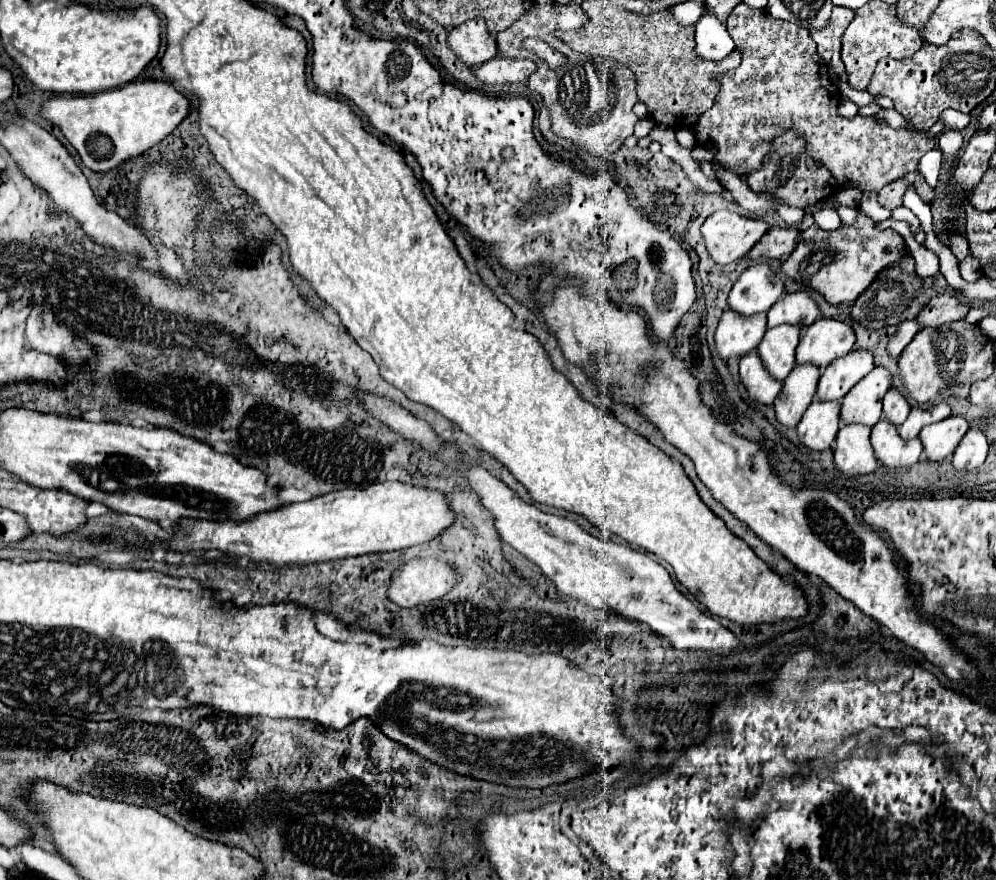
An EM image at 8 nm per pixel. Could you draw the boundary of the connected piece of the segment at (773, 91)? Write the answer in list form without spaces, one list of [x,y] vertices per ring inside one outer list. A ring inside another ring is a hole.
[[[740,2],[728,16],[728,32],[742,54],[742,64],[720,78],[720,92],[714,106],[706,110],[704,116],[694,124],[696,142],[712,152],[712,162],[716,166],[744,178],[762,167],[762,162],[770,154],[772,142],[778,134],[794,130],[800,138],[804,138],[808,156],[824,166],[830,166],[830,172],[842,188],[866,188],[878,192],[882,186],[904,178],[908,172],[916,170],[918,160],[934,148],[934,138],[894,130],[888,124],[876,120],[874,116],[854,116],[852,120],[842,118],[838,114],[838,86],[828,80],[826,64],[818,58],[816,44],[810,32],[800,28],[798,24],[776,20],[766,10],[748,8],[744,2]],[[762,116],[772,118],[762,124]]]

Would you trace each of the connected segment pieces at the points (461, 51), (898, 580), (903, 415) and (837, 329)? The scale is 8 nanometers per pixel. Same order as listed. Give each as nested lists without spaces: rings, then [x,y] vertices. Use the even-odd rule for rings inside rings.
[[[482,18],[452,28],[452,32],[448,32],[448,46],[466,66],[478,66],[498,54],[496,38],[488,32]]]
[[[565,286],[564,290],[556,290],[552,304],[544,308],[544,316],[550,324],[550,332],[558,338],[558,344],[566,360],[594,376],[604,386],[606,396],[616,396],[618,400],[634,406],[642,416],[656,424],[670,444],[674,444],[678,450],[692,458],[692,462],[696,464],[698,478],[710,488],[712,496],[718,502],[722,502],[736,518],[746,522],[764,542],[778,548],[796,568],[822,578],[840,596],[854,602],[864,614],[888,626],[898,640],[924,652],[926,658],[938,664],[950,680],[960,680],[960,674],[976,678],[976,670],[972,668],[972,664],[968,664],[964,656],[958,656],[952,650],[944,634],[934,626],[918,620],[908,598],[906,580],[902,578],[896,566],[896,558],[892,550],[886,546],[886,542],[870,526],[858,522],[854,518],[852,508],[836,494],[828,490],[810,488],[794,492],[792,488],[782,484],[778,476],[772,474],[766,454],[754,442],[736,436],[728,424],[716,422],[710,408],[706,408],[698,398],[698,380],[686,372],[684,364],[678,358],[674,358],[668,344],[653,344],[648,325],[640,314],[618,310],[604,289],[599,289],[596,294],[591,295],[575,286]]]
[[[890,388],[886,392],[886,396],[884,396],[884,412],[882,412],[882,418],[884,420],[890,420],[896,426],[902,426],[904,420],[908,418],[908,412],[910,412],[910,406],[908,406],[906,398],[896,388]]]
[[[818,318],[800,336],[796,364],[814,364],[824,370],[830,362],[846,356],[852,346],[854,332],[850,326],[832,318]]]

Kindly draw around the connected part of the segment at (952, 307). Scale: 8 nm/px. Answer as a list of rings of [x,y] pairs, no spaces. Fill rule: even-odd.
[[[942,294],[942,296],[932,298],[928,306],[916,316],[916,320],[920,328],[940,328],[942,324],[950,324],[964,318],[968,310],[970,306],[960,302],[956,296]]]

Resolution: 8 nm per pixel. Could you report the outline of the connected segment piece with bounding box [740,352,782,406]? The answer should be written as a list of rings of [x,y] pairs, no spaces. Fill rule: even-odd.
[[[756,352],[746,354],[740,360],[740,382],[748,390],[748,396],[760,404],[770,406],[778,392],[782,390],[782,384],[776,380],[770,380],[770,374],[764,370],[760,358]]]

